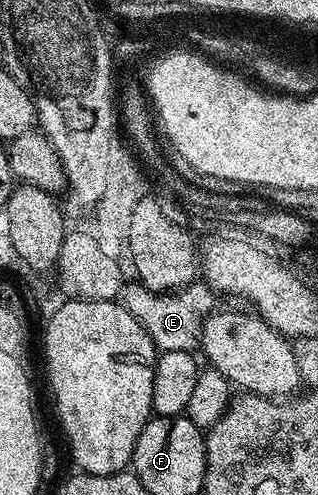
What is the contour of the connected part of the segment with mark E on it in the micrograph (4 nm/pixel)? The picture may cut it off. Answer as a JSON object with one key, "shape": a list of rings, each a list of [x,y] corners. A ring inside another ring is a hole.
{"shape":[[[195,280],[182,289],[165,293],[149,290],[141,284],[127,285],[120,301],[128,312],[132,312],[132,316],[136,316],[136,320],[148,332],[159,351],[197,351],[202,337],[202,323],[216,310],[216,295],[201,280]]]}

